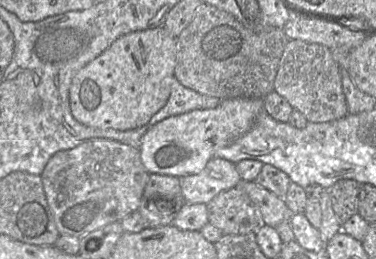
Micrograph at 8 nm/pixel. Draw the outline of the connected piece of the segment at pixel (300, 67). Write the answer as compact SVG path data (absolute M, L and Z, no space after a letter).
M288 40L274 80L274 91L301 112L308 122L329 122L348 114L340 66L332 51L321 44Z

